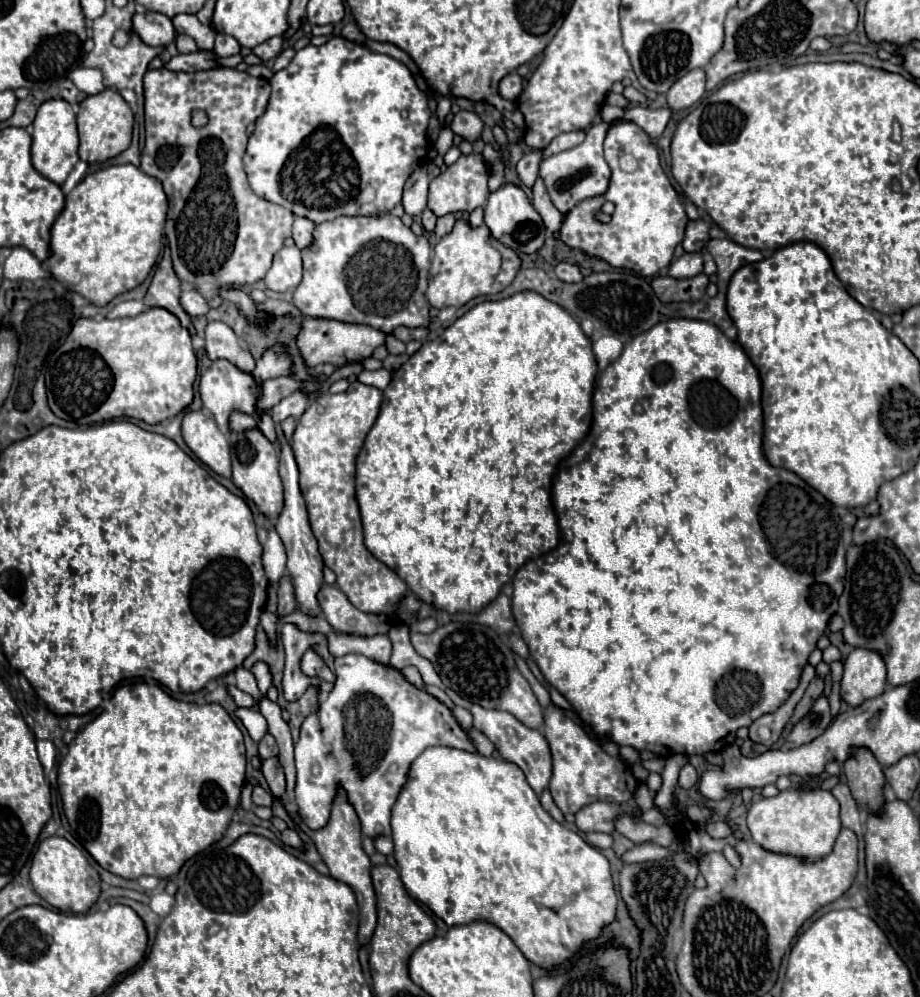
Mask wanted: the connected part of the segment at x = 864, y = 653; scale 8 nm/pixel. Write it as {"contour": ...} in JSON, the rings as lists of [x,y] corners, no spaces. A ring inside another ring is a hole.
{"contour":[[[855,648],[845,660],[845,672],[841,678],[841,700],[849,706],[859,706],[863,700],[881,696],[887,690],[885,662],[871,650]]]}

